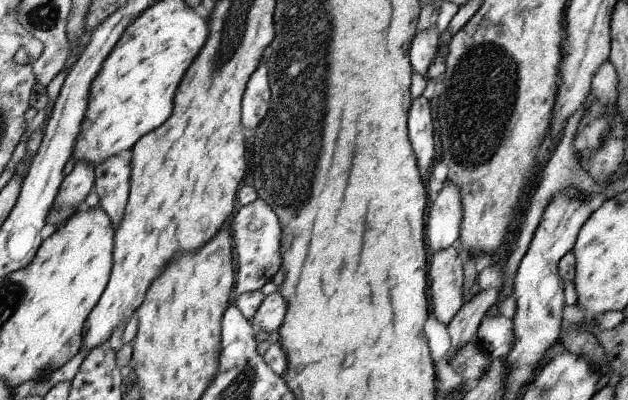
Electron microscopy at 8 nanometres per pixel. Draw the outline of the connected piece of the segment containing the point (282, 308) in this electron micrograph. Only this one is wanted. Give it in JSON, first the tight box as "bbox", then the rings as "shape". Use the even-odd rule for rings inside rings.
{"bbox":[250,286,287,334],"shape":[[[280,286],[279,290],[264,297],[259,305],[255,316],[250,320],[252,326],[259,332],[266,330],[271,334],[273,330],[278,331],[285,322],[287,312],[287,298],[284,298]]]}

